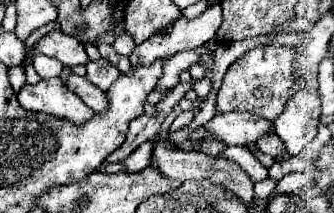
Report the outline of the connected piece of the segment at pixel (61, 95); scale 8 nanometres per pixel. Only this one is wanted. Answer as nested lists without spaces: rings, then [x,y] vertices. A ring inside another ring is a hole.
[[[58,78],[40,80],[38,84],[26,84],[18,92],[18,102],[24,110],[30,112],[44,112],[62,120],[68,120],[72,124],[86,124],[94,110],[90,110],[78,94],[70,92]]]

